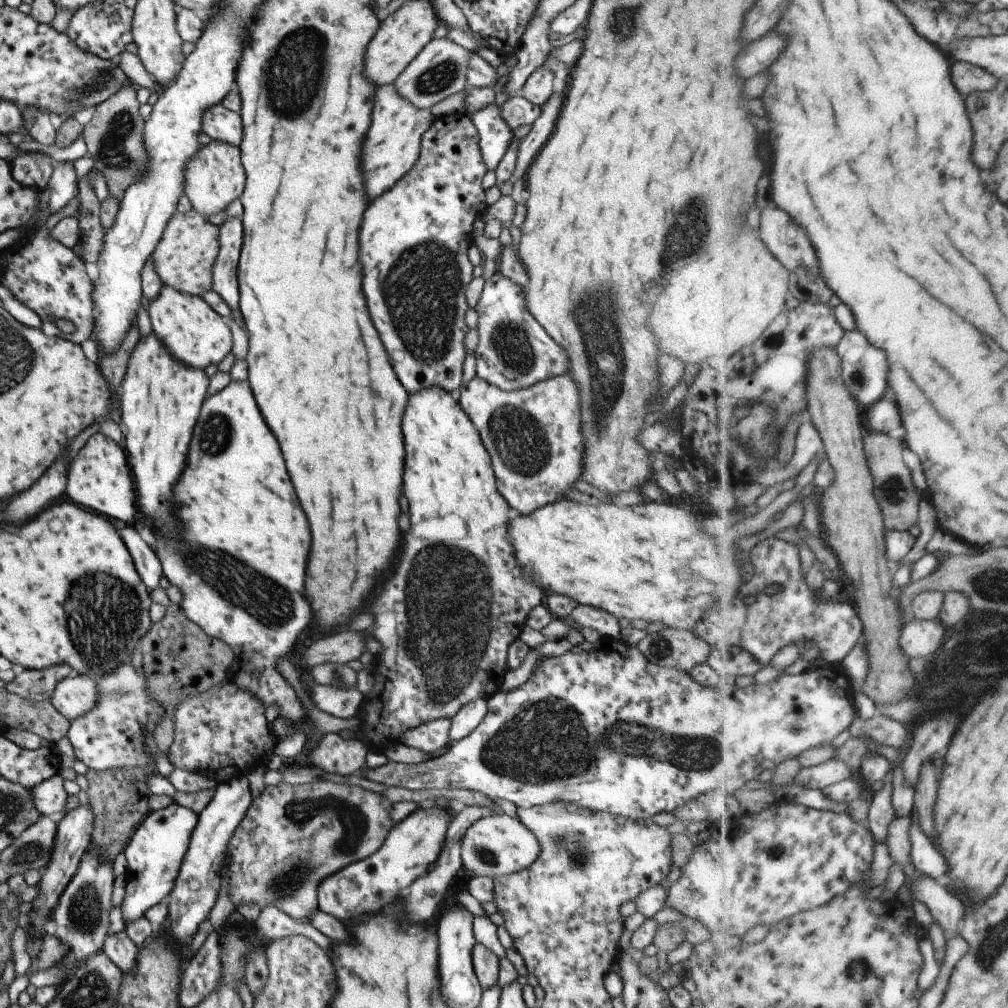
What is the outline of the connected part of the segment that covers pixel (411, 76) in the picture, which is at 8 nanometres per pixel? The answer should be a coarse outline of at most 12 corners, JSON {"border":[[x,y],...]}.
{"border":[[430,42],[392,83],[429,109],[466,88],[469,50]]}

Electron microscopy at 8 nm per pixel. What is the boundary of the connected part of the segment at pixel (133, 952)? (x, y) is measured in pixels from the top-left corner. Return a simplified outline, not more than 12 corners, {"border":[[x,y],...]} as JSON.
{"border":[[124,931],[104,938],[103,952],[122,974],[135,966],[138,949]]}

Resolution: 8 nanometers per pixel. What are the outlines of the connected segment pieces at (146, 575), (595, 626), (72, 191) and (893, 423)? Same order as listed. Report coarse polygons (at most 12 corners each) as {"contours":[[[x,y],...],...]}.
{"contours":[[[135,526],[117,530],[146,589],[158,588],[162,569]],[[578,605],[567,621],[581,630],[618,639],[618,620],[588,605]],[[73,162],[54,163],[49,212],[78,194]],[[893,390],[869,407],[866,431],[905,439]]]}

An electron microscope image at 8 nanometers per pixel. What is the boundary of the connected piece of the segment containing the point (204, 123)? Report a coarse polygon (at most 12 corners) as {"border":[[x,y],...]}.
{"border":[[215,104],[201,116],[213,141],[239,148],[240,114]]}

